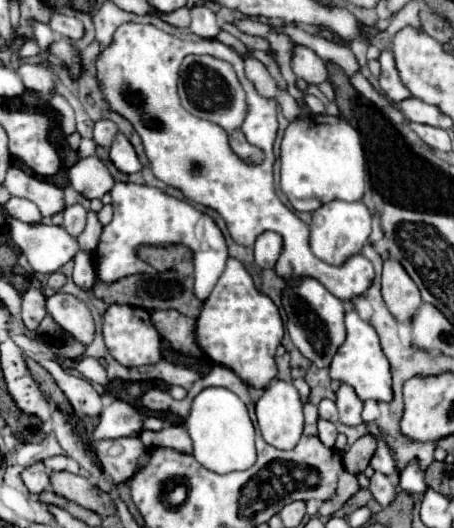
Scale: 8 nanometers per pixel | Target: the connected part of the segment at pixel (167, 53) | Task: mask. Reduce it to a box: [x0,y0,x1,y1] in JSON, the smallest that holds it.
[97,22,375,302]

